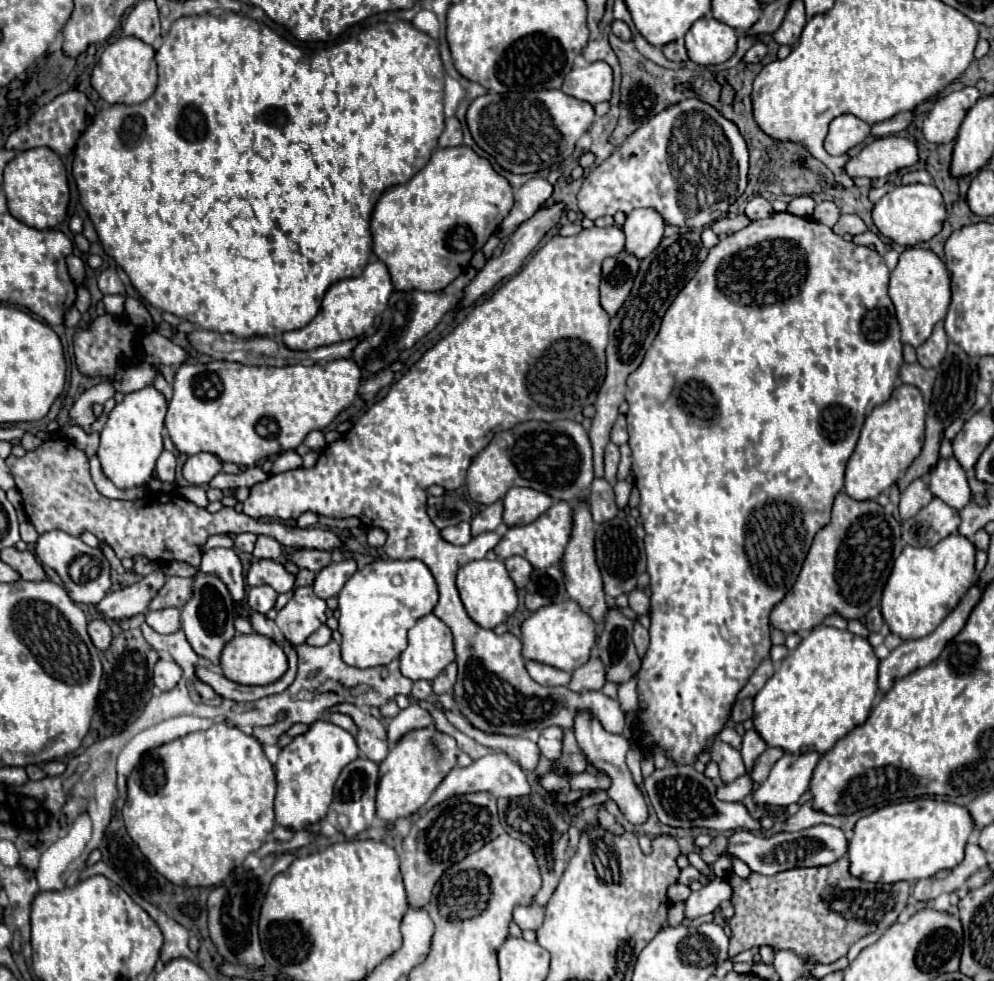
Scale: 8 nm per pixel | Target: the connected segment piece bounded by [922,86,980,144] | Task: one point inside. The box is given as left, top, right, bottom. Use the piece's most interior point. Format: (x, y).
(941, 124)

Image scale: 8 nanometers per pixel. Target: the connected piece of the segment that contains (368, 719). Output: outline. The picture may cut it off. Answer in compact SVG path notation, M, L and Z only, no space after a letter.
M336 704L334 710L348 714L356 722L356 726L360 730L356 736L356 744L358 744L360 752L368 760L380 764L388 752L388 738L386 738L384 724L378 718L374 718L372 714L368 714L364 708L356 708L354 704Z

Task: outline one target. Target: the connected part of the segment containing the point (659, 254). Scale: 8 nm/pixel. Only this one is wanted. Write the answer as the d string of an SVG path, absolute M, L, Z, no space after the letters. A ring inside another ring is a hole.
M684 232L668 236L660 242L660 246L654 250L650 264L642 264L640 270L640 282L634 280L630 298L624 302L624 306L618 310L618 314L610 320L610 344L606 348L608 356L608 372L604 386L598 392L596 400L596 416L592 418L590 428L590 442L594 446L594 476L604 476L604 448L610 442L610 430L618 418L618 408L624 400L626 392L626 378L642 364L646 350L652 346L662 316L676 298L676 294L686 286L690 278L694 278L694 272L700 268L700 264L706 260L708 250L702 246L700 232Z

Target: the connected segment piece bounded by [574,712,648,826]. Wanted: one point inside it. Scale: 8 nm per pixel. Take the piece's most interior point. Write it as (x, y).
(606, 752)

